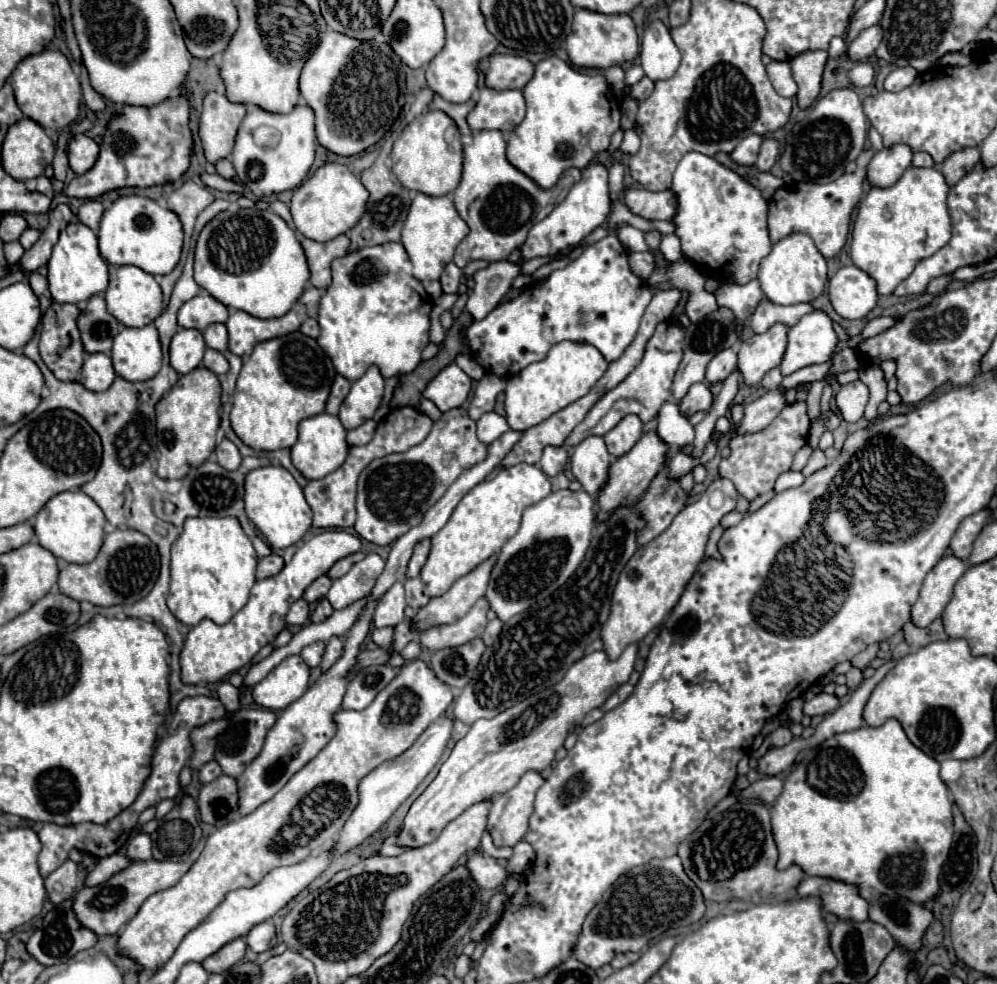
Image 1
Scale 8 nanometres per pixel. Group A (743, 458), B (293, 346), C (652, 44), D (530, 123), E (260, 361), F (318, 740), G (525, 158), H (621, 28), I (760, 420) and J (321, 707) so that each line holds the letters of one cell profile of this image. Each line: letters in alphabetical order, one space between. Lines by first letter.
A
B E
C
D G
F J
H
I

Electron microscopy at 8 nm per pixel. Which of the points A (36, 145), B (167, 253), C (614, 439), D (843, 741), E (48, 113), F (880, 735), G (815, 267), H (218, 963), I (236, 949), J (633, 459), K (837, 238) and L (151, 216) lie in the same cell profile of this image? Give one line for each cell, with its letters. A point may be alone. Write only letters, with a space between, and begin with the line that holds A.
A
B L
C
D F
E
G
H I
J
K

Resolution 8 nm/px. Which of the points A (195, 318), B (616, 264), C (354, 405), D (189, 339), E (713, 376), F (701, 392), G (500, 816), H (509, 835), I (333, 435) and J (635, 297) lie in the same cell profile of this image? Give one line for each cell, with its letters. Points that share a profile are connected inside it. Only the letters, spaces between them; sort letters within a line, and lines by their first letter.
A
B J
C
D
E
F
G H
I

